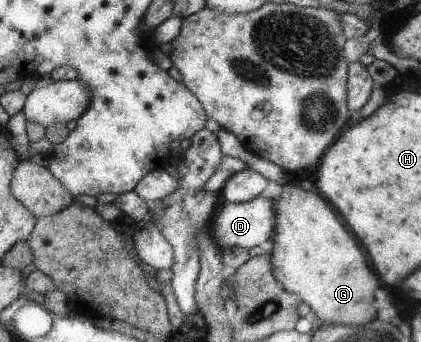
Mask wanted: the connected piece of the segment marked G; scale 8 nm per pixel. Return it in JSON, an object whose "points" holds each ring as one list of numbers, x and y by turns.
{"points":[[297,184,282,187,283,191,275,198,277,226,272,250,277,280,289,292,302,297,312,310,311,316,318,317,323,324,363,326,377,320,375,290,381,282,355,236,351,236,341,220,335,220,337,212,318,190,306,191]]}

